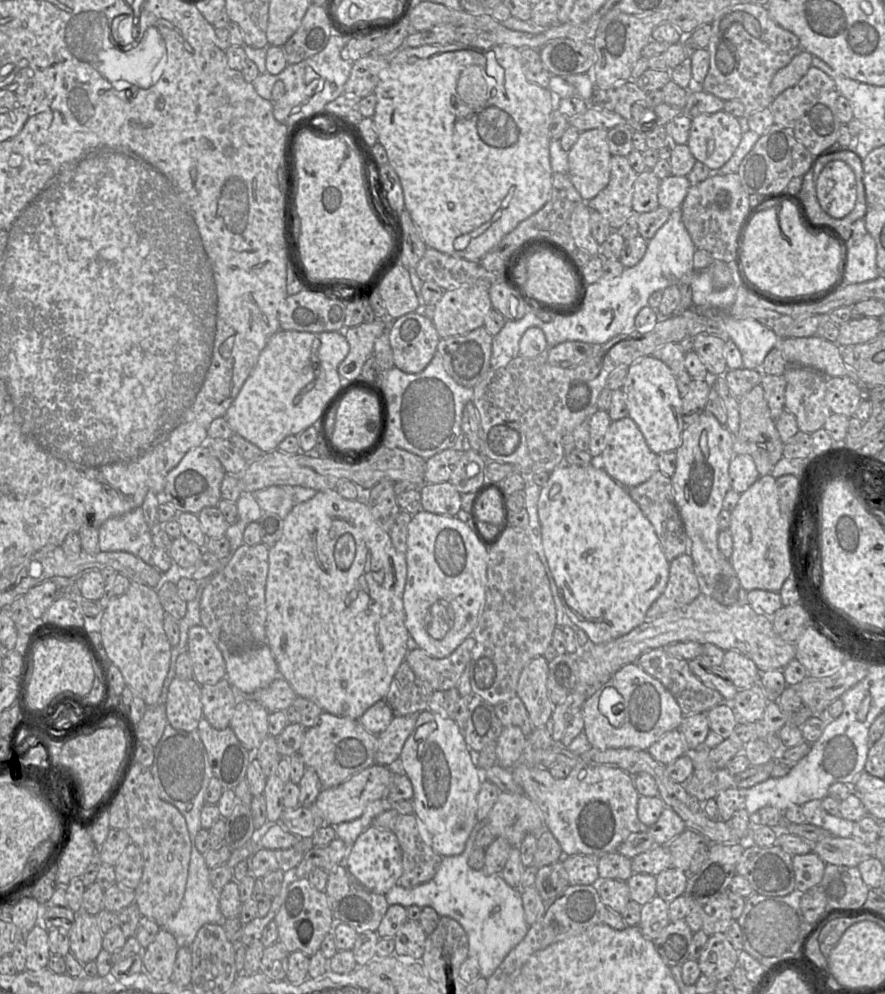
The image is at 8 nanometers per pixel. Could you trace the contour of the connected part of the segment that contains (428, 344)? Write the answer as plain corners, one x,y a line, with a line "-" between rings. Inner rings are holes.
412,312
390,323
389,339
395,367
417,374
429,365
441,338
431,319

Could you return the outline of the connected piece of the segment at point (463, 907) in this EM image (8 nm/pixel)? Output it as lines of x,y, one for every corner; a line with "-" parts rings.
477,821
461,854
443,857
437,873
430,881
411,888
396,885
385,897
389,905
430,907
440,917
456,920
468,936
469,958
475,958
481,976
489,978
507,954
523,940
530,926
525,921
521,889
510,887
500,874
474,870
468,864
476,836
483,824

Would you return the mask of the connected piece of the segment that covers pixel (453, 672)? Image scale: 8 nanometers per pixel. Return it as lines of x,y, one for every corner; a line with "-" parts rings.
473,637
466,638
449,656
433,658
418,647
410,649
405,657
414,674
427,681
435,690
448,691
457,688
475,646

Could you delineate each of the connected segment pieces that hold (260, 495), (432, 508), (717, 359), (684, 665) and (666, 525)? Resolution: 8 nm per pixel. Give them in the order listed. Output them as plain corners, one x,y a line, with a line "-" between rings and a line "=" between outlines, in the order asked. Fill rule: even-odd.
269,486
253,492
263,512
277,513
285,517
294,505
311,499
316,490
300,486
=
450,481
418,486
423,510
445,516
457,516
461,510
461,494
=
709,334
694,337
693,351
706,367
709,376
721,376
728,370
724,356
726,338
=
657,648
642,654
636,661
645,672
659,680
673,695
684,716
707,713
708,710
724,702
722,695
706,686
690,670
688,660
669,655
665,648
=
657,471
646,482
629,488
628,492
631,498
639,505
647,519
652,523
667,560
671,562
678,556
689,553
690,538
686,533
683,520
674,499
671,478

